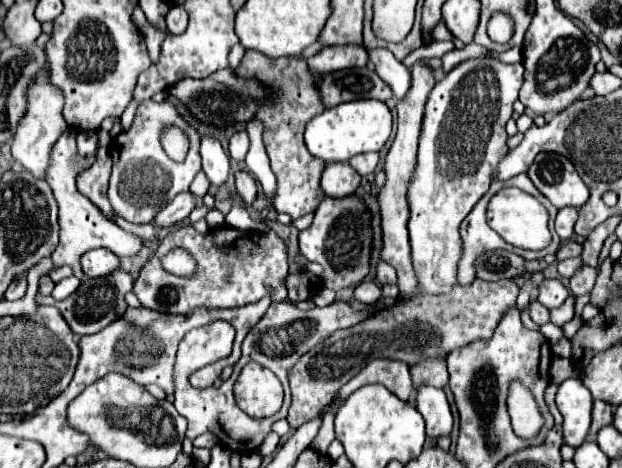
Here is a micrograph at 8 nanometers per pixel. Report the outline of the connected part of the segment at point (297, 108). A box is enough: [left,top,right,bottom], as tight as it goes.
[236,51,326,219]

